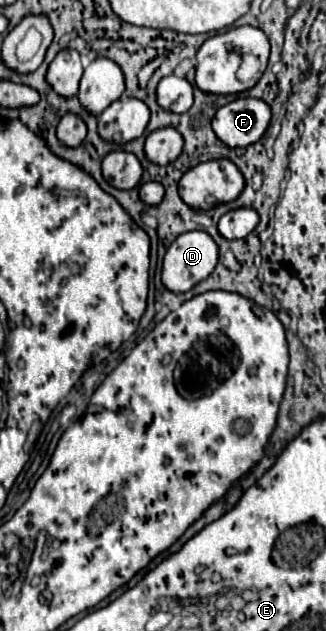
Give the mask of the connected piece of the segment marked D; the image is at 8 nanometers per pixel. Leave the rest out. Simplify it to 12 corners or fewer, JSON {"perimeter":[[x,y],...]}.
{"perimeter":[[188,231],[164,255],[162,283],[190,291],[218,263],[206,231]]}

